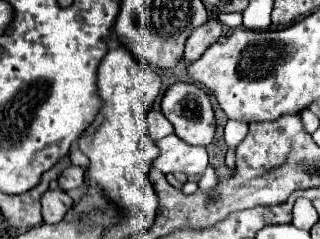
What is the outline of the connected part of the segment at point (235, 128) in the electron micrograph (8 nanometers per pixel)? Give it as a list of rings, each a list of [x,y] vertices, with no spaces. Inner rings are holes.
[[[229,120],[225,124],[225,142],[229,148],[235,148],[247,136],[247,124],[239,120]]]

